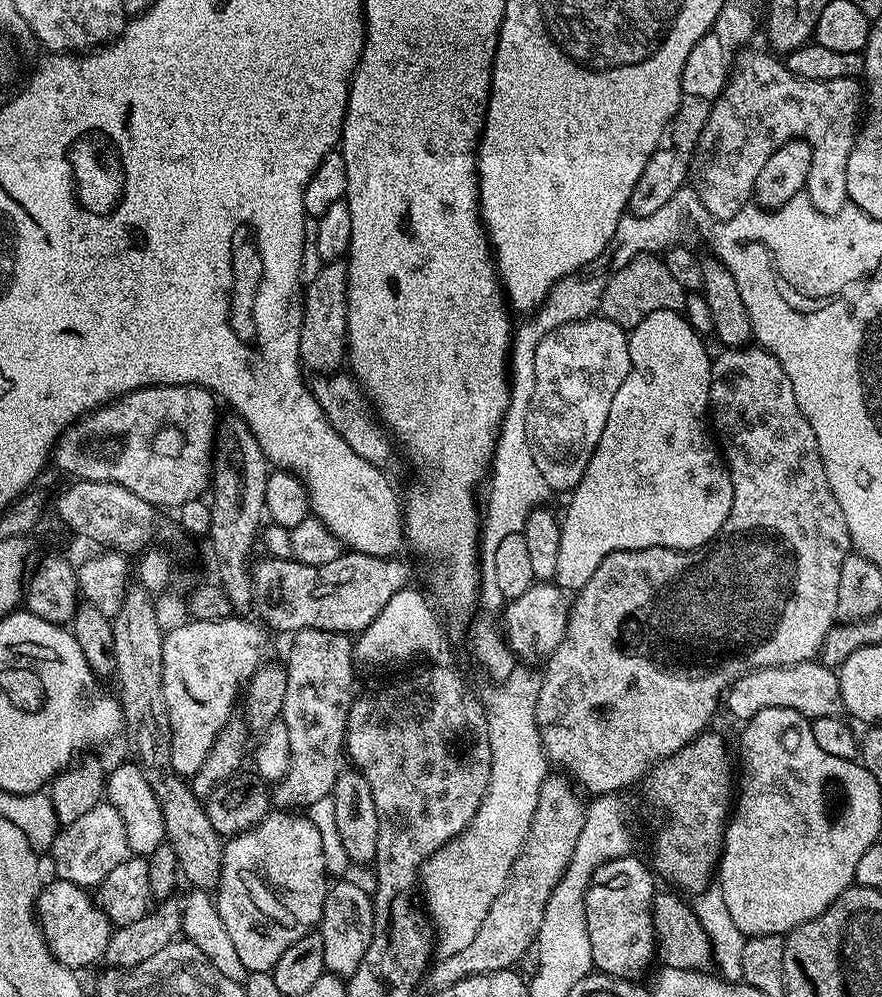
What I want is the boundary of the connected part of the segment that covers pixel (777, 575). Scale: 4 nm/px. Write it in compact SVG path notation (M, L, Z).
M745 346L739 350L724 350L721 351L721 356L718 355L712 361L712 381L710 382L710 420L714 425L714 432L718 440L719 447L722 449L723 459L728 466L730 474L730 482L734 486L734 506L730 506L730 514L726 518L726 522L722 522L722 530L707 546L702 548L692 548L688 552L678 552L674 548L643 548L642 550L622 550L610 554L606 558L602 558L602 562L598 566L598 570L594 570L594 574L590 574L590 580L586 582L584 588L579 589L575 593L574 599L571 601L568 610L568 625L564 631L562 642L558 642L558 646L549 656L543 661L544 676L539 677L540 689L538 690L538 706L536 707L536 721L538 722L538 730L540 731L540 741L544 747L544 754L548 757L553 765L556 764L563 775L571 778L585 793L592 792L593 797L607 796L609 794L623 793L623 788L631 786L635 780L643 781L657 761L666 759L670 755L688 747L693 740L697 739L705 731L704 728L708 724L708 719L716 712L716 707L721 707L722 701L725 699L726 693L731 688L733 682L738 678L742 678L747 672L753 672L759 668L769 668L770 666L786 666L787 664L806 664L815 661L820 655L820 647L826 638L826 634L837 623L838 617L838 581L842 579L842 562L846 562L846 558L850 554L852 548L852 539L848 533L846 526L846 518L842 514L842 506L838 506L838 498L834 498L834 494L828 485L826 478L826 470L822 462L822 454L818 450L818 438L814 438L814 430L810 426L810 422L806 422L806 418L802 414L802 410L798 406L798 402L794 398L794 386L790 386L790 378L786 378L786 370L782 370L782 366L778 362L778 358L774 358L765 348L759 346Z

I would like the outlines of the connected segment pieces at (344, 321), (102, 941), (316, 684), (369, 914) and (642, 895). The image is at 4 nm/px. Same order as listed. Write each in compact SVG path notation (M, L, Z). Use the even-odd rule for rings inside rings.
M344 260L321 263L318 278L303 289L302 334L300 363L312 374L336 374L346 360L348 331L348 266ZM341 364L341 368L340 368Z
M52 878L49 884L47 881L37 894L36 920L54 958L73 970L88 968L96 959L99 961L114 931L107 914L85 889L59 878Z
M303 628L301 632L291 633L292 645L288 648L286 659L286 694L282 718L286 722L286 734L290 734L290 766L286 774L271 789L270 800L280 810L306 810L318 798L332 795L332 787L340 772L342 753L345 751L344 735L348 711L354 699L352 692L353 637L343 632L327 632Z
M337 879L329 887L322 918L318 925L325 969L341 978L352 976L354 970L358 970L362 958L366 958L366 950L374 934L374 914L376 913L369 889L367 892L362 885L348 879Z
M619 856L603 864L592 875L592 883L588 885L584 899L595 971L630 981L640 978L636 976L642 975L648 967L651 969L657 955L652 901L658 895L658 888L652 885L653 869L647 863L644 865L638 856Z

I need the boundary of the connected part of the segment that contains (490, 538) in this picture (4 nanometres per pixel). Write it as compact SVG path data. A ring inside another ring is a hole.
M588 270L583 274L562 278L548 291L548 299L527 317L524 325L517 327L510 349L510 395L508 409L504 420L500 423L500 434L496 437L496 452L492 455L490 475L486 480L488 501L482 504L482 527L480 530L479 551L485 561L492 561L494 550L498 550L502 538L506 534L523 532L526 518L535 508L541 507L550 496L546 478L538 471L534 463L534 454L530 454L530 446L526 442L526 410L530 406L530 398L534 396L534 350L538 342L548 332L558 326L569 324L575 320L586 320L600 307L600 296L604 292L605 281L600 280L596 270Z

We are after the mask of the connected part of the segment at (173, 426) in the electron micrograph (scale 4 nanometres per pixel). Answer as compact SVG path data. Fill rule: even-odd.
M155 384L153 388L127 392L71 424L56 439L51 463L56 463L76 480L114 482L126 486L130 494L138 494L138 498L150 502L157 510L178 510L186 502L203 497L203 492L205 495L209 491L218 423L216 404L217 397L196 384Z

